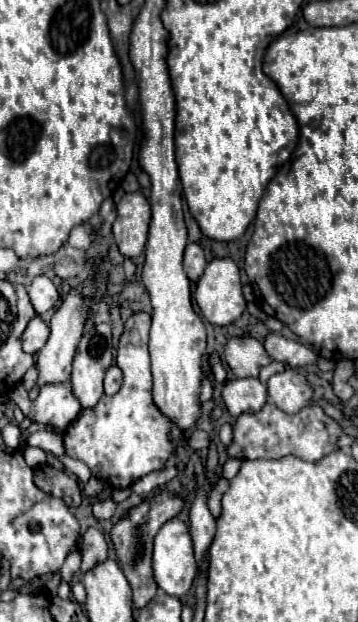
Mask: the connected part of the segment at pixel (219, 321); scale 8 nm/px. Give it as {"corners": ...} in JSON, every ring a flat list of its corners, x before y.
{"corners":[[214,258,196,282,194,298,210,324,226,326,238,320,246,308,240,270,230,258]]}

